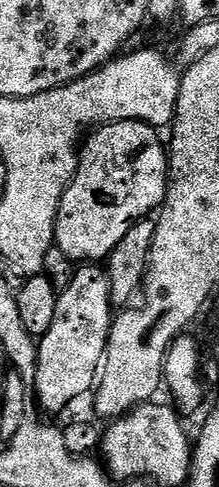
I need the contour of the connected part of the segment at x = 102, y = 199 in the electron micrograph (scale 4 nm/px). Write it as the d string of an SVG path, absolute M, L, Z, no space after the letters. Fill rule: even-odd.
M138 120L103 124L88 133L79 152L77 172L57 211L53 238L58 253L61 251L69 260L81 260L77 262L108 261L115 246L127 238L127 230L160 209L169 191L171 173L166 145L157 136L160 136L158 129Z

